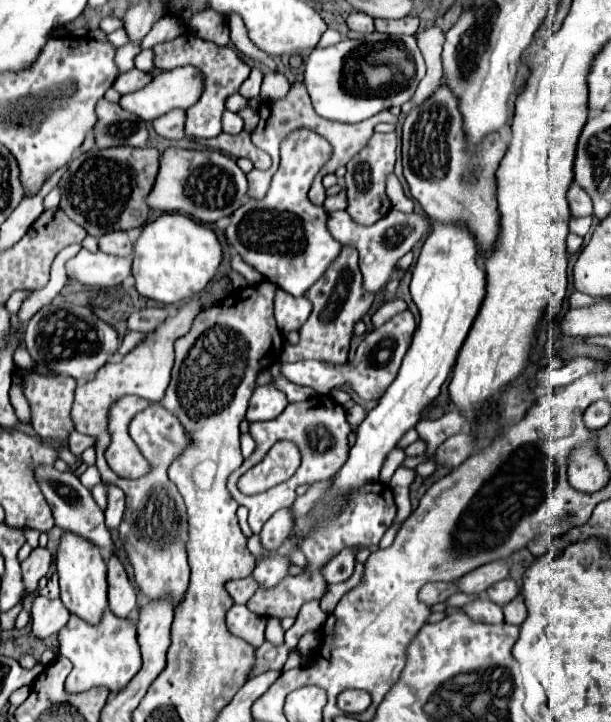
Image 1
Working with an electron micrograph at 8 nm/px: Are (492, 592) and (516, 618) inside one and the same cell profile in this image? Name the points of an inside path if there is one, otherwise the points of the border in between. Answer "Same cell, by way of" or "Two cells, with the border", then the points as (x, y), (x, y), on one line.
Two cells, with the border (502, 607), (505, 604), (510, 603), (512, 599), (515, 599), (520, 594)

